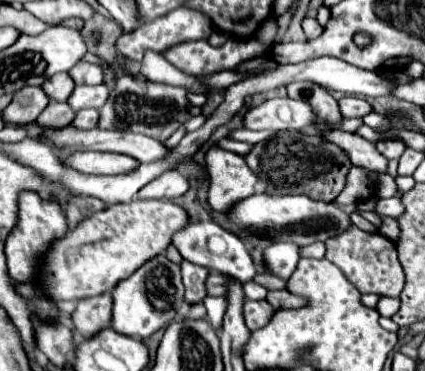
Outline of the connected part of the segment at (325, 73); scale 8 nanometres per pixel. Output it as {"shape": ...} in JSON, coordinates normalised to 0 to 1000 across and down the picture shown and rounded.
{"shape":[[[748,154],[748,159],[729,159],[729,164],[711,164],[711,170],[696,170],[696,175],[649,175],[645,186],[631,186],[612,202],[593,202],[593,208],[579,208],[551,229],[541,229],[532,245],[527,245],[527,278],[504,299],[499,315],[485,321],[480,342],[471,342],[466,353],[452,353],[442,358],[414,396],[414,412],[405,412],[405,434],[414,434],[414,423],[442,423],[442,412],[461,412],[466,396],[475,385],[485,385],[499,364],[499,353],[522,337],[522,332],[536,332],[541,315],[551,305],[560,305],[574,283],[574,267],[584,256],[602,256],[602,251],[616,251],[616,245],[635,245],[635,240],[649,240],[649,235],[664,235],[664,229],[678,229],[687,218],[744,218],[748,229],[762,229],[772,240],[786,240],[786,245],[805,245],[805,251],[833,251],[833,256],[861,256],[861,261],[894,261],[894,256],[913,256],[918,251],[918,229],[904,224],[885,191],[861,191],[861,186],[847,186],[847,181],[833,181],[814,164],[800,164],[791,154]]]}

